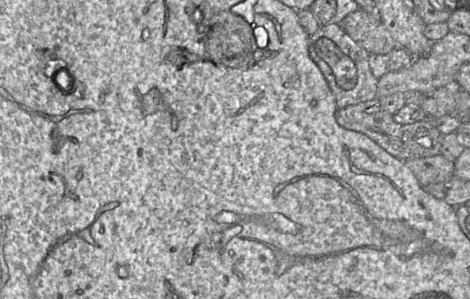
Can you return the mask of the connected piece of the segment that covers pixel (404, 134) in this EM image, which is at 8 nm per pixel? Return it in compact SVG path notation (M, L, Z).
M378 98L337 109L335 119L341 127L367 135L401 161L441 154L444 135L431 123L431 119L426 118L409 124L397 123L393 119L393 114L382 108Z

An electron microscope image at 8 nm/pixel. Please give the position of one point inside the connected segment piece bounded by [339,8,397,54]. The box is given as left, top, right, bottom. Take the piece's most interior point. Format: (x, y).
(365, 28)

